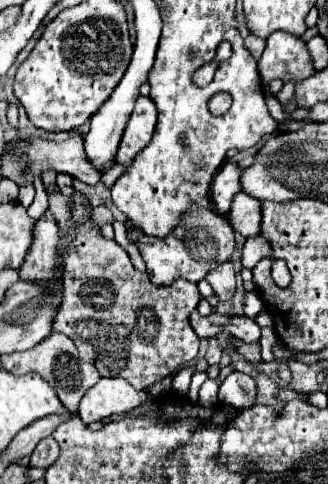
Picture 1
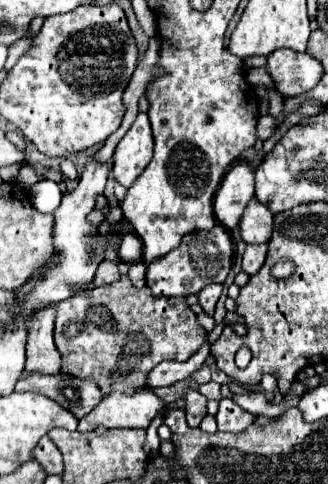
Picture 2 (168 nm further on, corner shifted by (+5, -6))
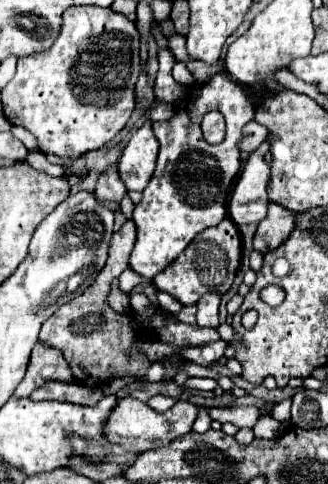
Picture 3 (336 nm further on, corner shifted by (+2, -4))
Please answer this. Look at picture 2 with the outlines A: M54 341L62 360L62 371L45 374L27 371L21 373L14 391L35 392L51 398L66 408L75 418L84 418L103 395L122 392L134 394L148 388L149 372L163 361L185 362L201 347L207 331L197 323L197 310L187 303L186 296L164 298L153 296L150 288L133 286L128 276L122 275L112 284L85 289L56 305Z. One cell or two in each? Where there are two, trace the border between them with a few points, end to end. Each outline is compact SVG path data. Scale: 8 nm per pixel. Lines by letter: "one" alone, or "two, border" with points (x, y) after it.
A: two, border (62, 371), (91, 379), (103, 394)

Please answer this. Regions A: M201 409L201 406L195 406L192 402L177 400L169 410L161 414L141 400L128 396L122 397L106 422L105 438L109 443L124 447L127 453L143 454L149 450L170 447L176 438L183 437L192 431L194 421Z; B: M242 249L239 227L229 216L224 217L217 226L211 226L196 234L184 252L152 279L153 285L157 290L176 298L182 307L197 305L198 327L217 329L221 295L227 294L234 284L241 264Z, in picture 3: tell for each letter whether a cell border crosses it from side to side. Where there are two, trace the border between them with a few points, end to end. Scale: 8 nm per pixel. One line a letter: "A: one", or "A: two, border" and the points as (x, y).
A: one
B: two, border (220, 295), (214, 291), (206, 292), (196, 302), (197, 304)

